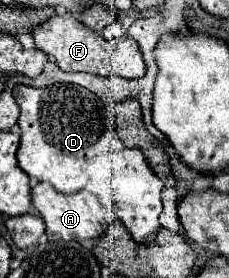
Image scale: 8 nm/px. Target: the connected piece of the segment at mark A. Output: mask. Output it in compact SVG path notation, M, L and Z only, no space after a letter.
M39 182L33 190L33 206L39 210L45 226L47 226L47 236L49 240L95 240L99 238L105 228L103 228L103 220L105 220L105 206L99 202L99 198L91 192L75 192L75 194L61 194L57 192L53 186L49 186L49 182Z

